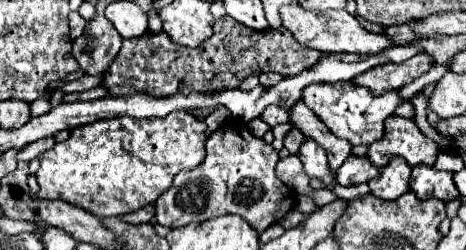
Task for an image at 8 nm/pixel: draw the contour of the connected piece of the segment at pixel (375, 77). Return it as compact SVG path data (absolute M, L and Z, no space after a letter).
M417 53L415 57L403 61L403 63L385 63L385 65L377 65L369 71L365 71L363 75L359 75L357 79L353 79L357 85L365 85L369 87L375 95L383 95L385 91L391 89L401 89L403 85L407 85L409 81L413 81L415 77L423 75L429 71L429 67L435 63L435 59L429 53Z

